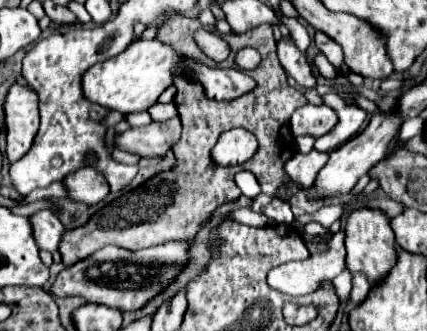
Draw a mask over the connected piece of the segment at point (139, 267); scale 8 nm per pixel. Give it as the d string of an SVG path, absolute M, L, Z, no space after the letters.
M188 240L166 242L160 246L144 248L140 252L130 252L118 246L106 246L88 256L86 260L80 260L70 268L64 268L58 274L52 292L56 296L82 296L94 304L106 304L122 310L136 310L144 306L150 298L160 294L160 290L170 280L174 280L174 276L186 262L186 248Z

